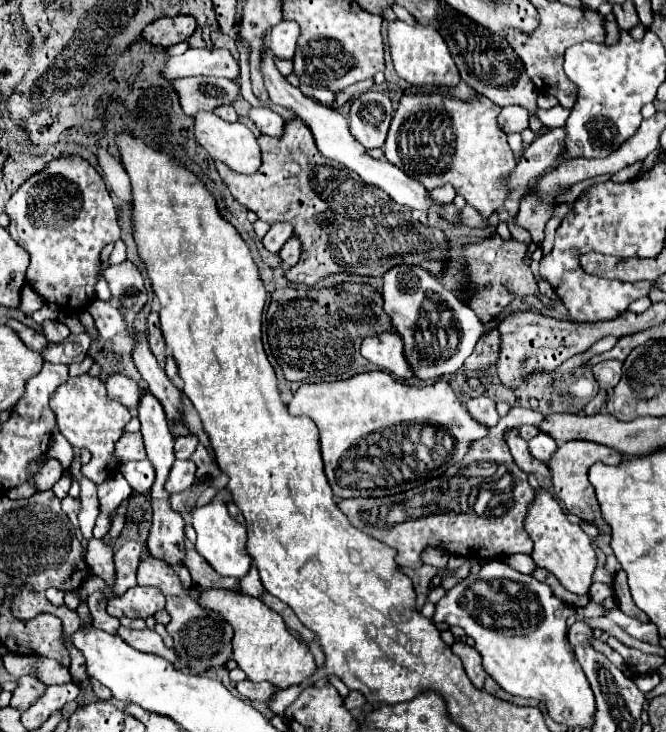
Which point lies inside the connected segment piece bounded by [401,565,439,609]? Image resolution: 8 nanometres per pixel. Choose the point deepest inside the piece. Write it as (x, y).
(421, 577)

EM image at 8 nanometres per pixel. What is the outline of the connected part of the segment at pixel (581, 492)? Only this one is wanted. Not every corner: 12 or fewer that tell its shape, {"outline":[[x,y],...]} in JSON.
{"outline":[[593,441],[557,445],[547,467],[565,509],[603,533],[587,469],[621,455]]}

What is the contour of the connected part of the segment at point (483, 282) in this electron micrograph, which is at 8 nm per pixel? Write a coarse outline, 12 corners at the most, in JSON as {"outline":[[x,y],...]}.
{"outline":[[527,243],[465,247],[469,307],[483,323],[539,293]]}

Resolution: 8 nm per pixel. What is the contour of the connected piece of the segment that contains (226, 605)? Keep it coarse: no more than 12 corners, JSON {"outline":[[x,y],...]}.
{"outline":[[245,593],[199,603],[235,629],[233,659],[277,689],[313,675],[311,651]]}

